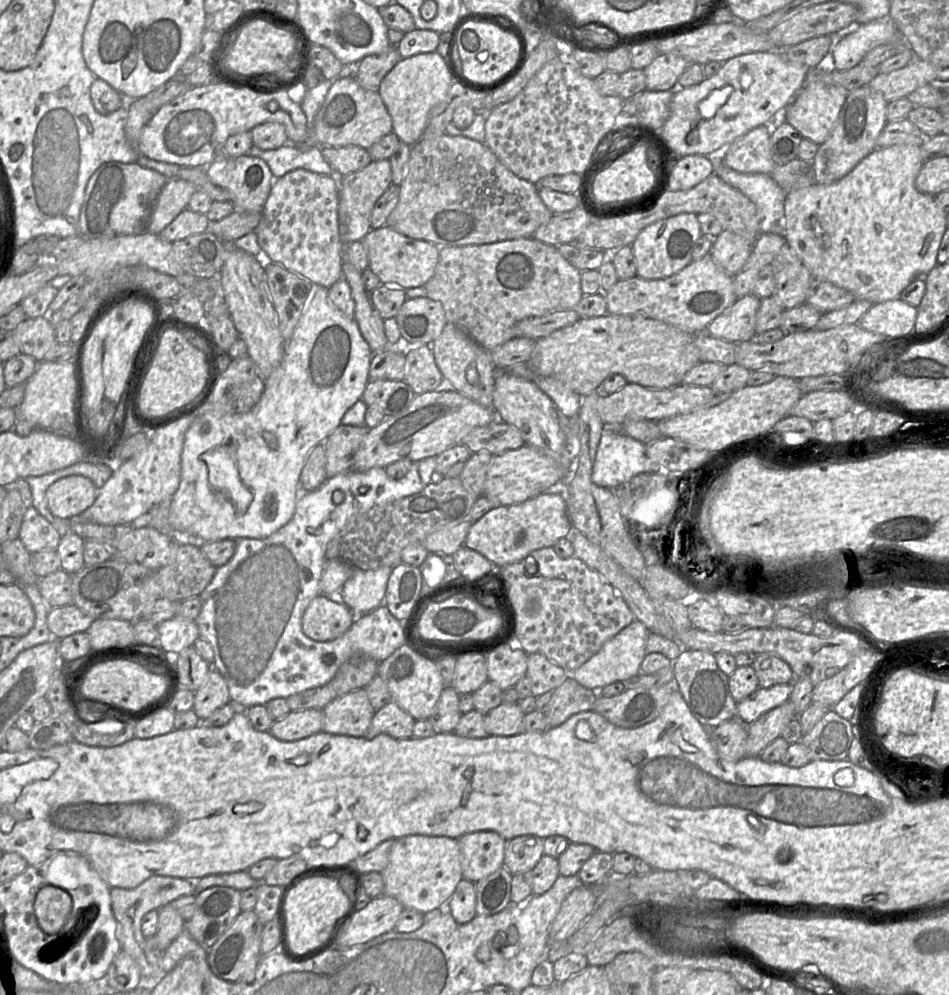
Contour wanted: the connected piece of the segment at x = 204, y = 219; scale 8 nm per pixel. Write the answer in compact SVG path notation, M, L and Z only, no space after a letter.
M187 207L163 229L160 236L173 243L188 236L208 231L210 224L211 221L205 214L194 212Z

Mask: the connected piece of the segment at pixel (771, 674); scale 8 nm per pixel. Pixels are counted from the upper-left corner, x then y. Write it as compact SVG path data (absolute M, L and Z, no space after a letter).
M757 654L751 666L761 688L769 688L778 684L792 684L795 679L790 666L776 654Z

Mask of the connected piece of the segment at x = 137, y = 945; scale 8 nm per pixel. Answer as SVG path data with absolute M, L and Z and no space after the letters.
M152 876L133 889L110 889L112 911L117 921L116 937L122 950L137 962L142 976L163 978L166 974L160 968L160 954L150 951L147 947L146 938L141 931L142 918L151 910L159 910L179 897L190 895L196 895L196 884L194 882L167 876Z

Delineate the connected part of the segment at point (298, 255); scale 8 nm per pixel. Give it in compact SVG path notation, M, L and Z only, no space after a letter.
M295 169L274 179L255 233L258 244L275 263L325 288L343 278L343 243L338 207L339 181L336 174L320 175Z

